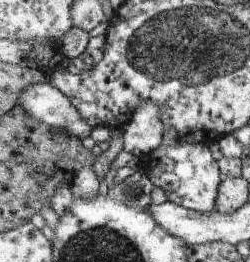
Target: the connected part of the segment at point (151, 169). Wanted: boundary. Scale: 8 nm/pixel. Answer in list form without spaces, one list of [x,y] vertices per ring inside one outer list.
[[[178,138],[171,142],[169,145],[159,145],[151,154],[139,156],[138,171],[145,173],[153,186],[160,187],[169,202],[199,213],[216,210],[221,177],[217,161],[211,157],[209,147],[203,143],[185,143]]]

